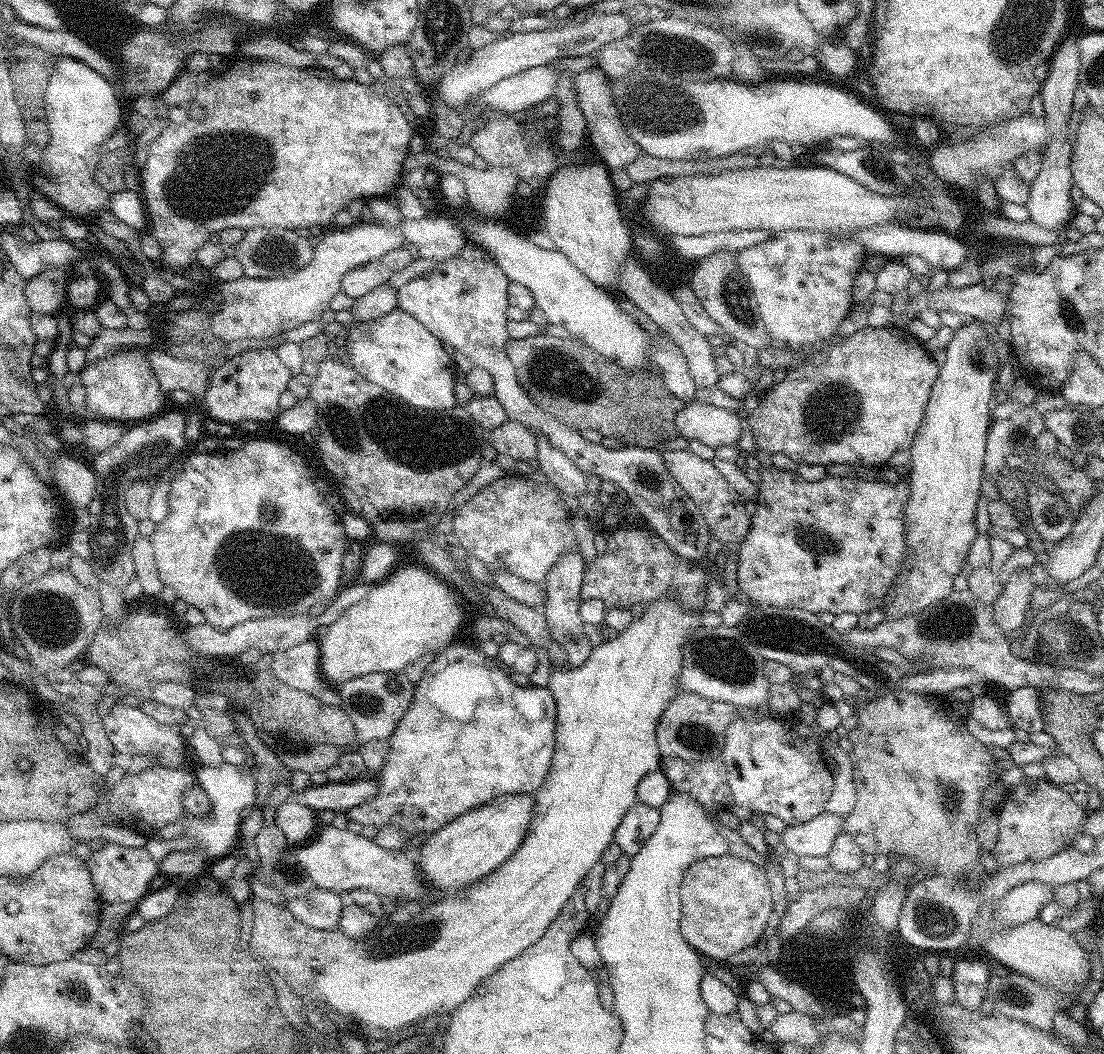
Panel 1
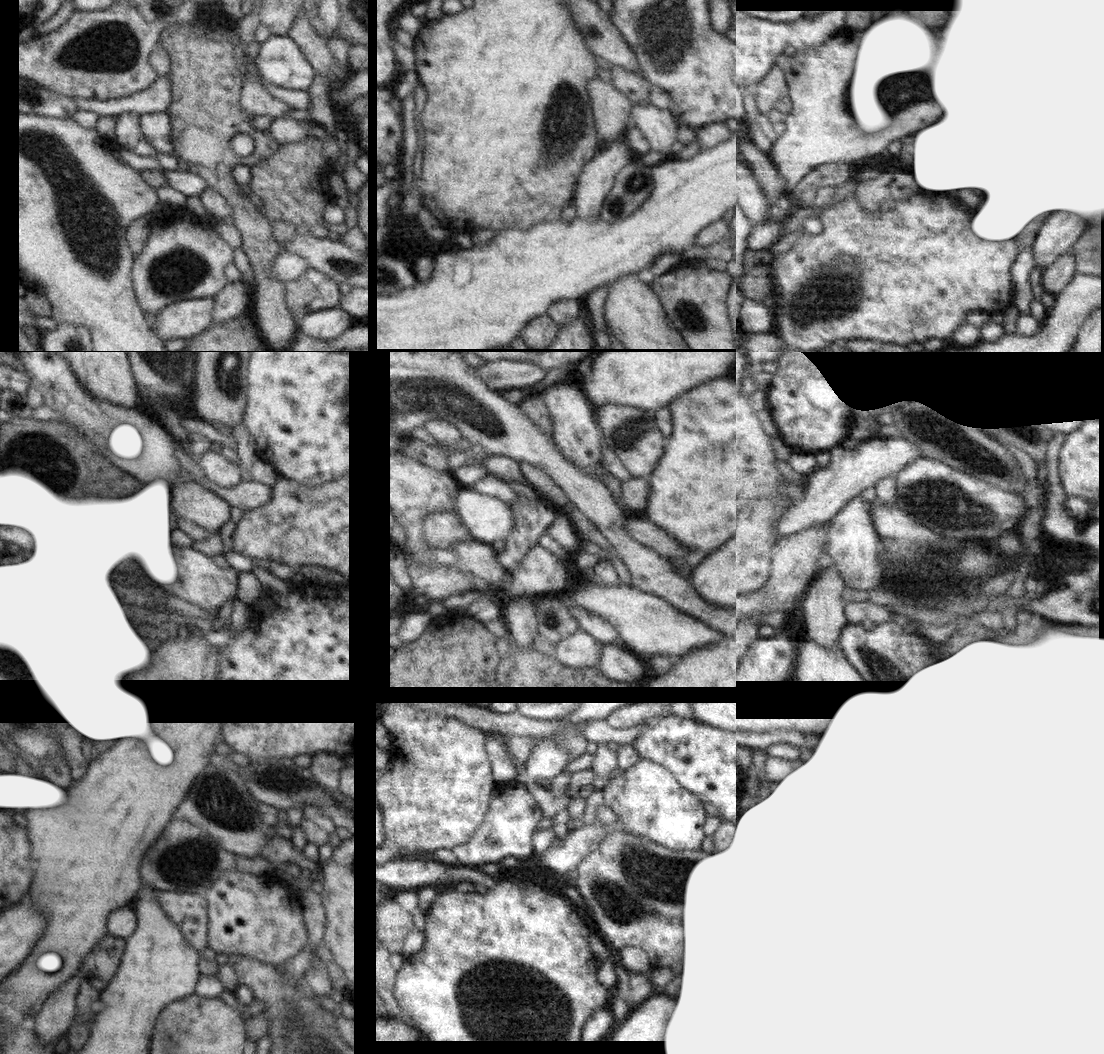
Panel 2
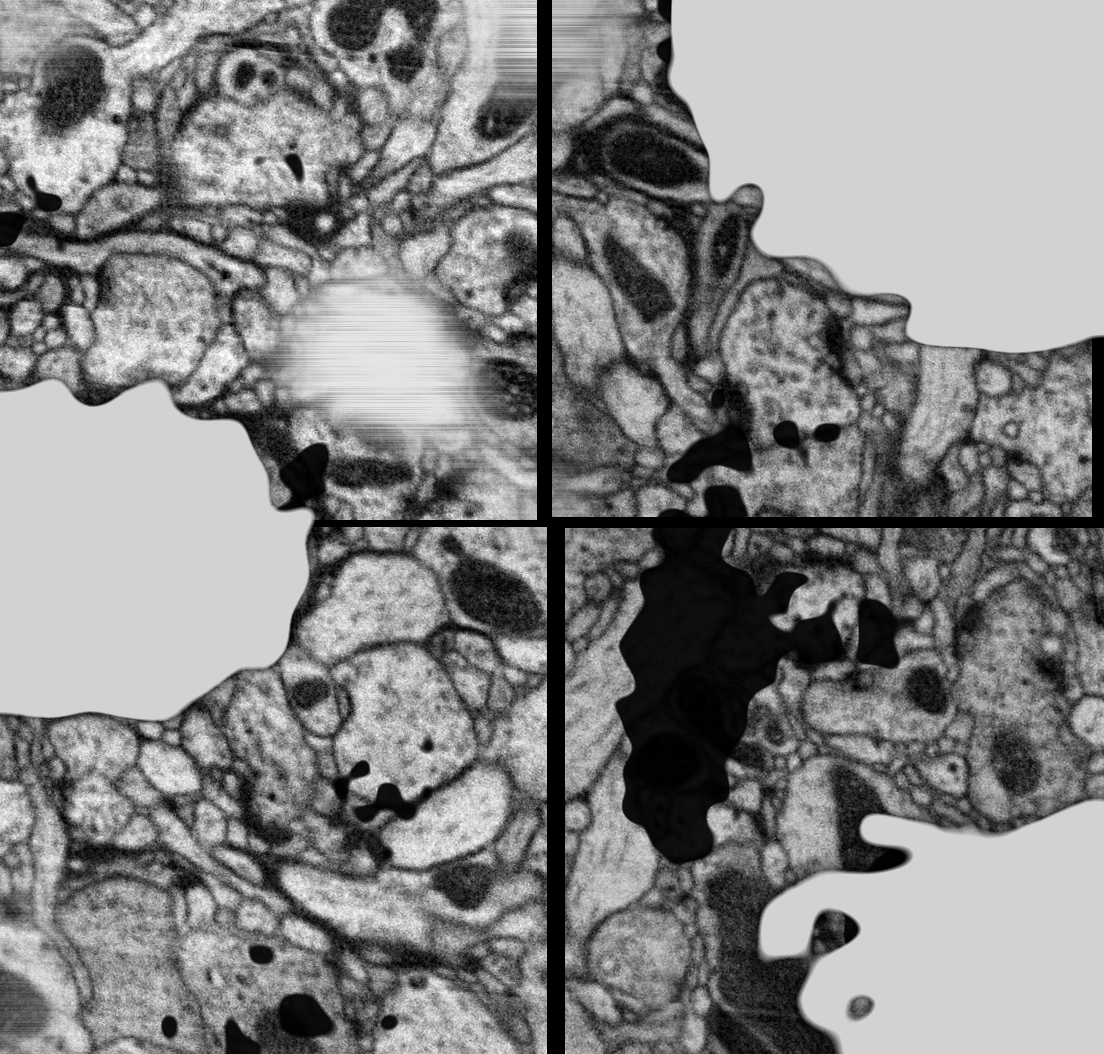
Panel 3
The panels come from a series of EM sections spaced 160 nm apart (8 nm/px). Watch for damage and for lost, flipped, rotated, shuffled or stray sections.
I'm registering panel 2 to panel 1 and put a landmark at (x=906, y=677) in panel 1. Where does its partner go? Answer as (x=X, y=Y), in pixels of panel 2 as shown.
(x=53, y=100)

